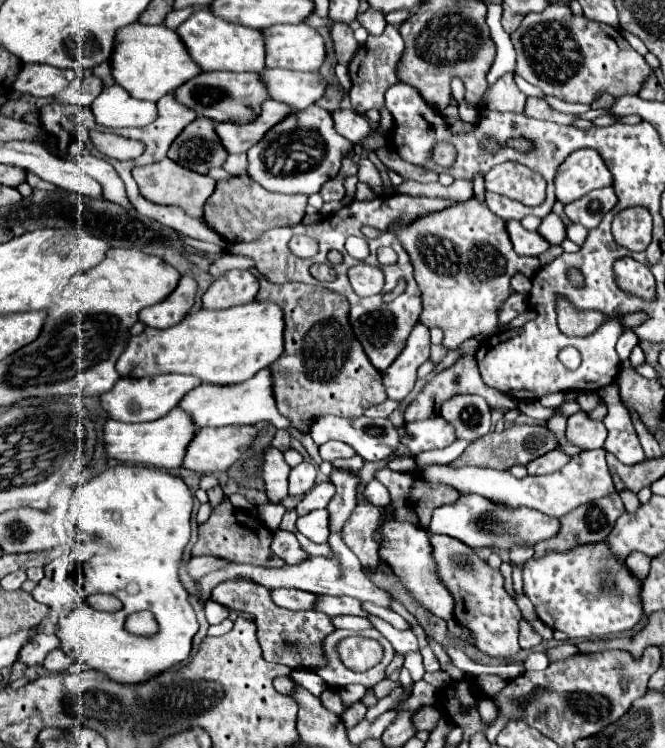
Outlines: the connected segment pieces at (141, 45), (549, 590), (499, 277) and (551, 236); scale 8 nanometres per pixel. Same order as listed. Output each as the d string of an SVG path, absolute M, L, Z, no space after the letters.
M132 23L118 31L116 47L110 59L112 75L118 85L122 85L130 95L144 101L158 101L160 97L174 93L182 83L194 79L202 69L190 59L186 45L180 35L166 25L144 25Z
M586 543L582 547L570 551L548 551L544 557L532 557L522 567L524 575L524 591L534 603L536 615L554 631L564 631L572 639L604 639L618 635L622 631L632 629L642 611L642 579L630 573L626 563L618 561L618 557L610 551L608 543Z
M470 199L468 203L458 203L448 207L446 211L424 215L416 219L408 227L396 229L400 243L410 253L412 265L414 265L414 277L422 291L422 317L420 321L428 327L440 327L444 331L442 345L448 349L458 349L458 345L470 337L490 337L498 331L498 315L504 305L504 301L510 297L510 279L516 273L522 273L526 277L532 277L540 269L538 257L522 257L514 253L514 247L510 243L506 221L496 217L484 201Z
M550 213L548 217L542 219L538 233L542 233L542 237L546 237L550 245L560 245L566 239L566 225L556 213Z

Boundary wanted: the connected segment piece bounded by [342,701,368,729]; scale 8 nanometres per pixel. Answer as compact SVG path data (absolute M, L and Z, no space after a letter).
M358 701L358 703L354 703L352 707L348 707L348 709L346 709L346 713L342 715L342 723L344 723L348 729L352 729L358 721L362 721L362 719L364 719L366 711L368 711L368 709L366 709L366 705Z

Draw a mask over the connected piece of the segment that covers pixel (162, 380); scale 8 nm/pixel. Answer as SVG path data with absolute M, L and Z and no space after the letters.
M154 375L148 379L130 379L130 377L120 377L116 385L102 395L102 407L104 411L116 419L116 421L126 421L126 423L138 423L138 421L154 421L164 417L170 409L174 409L182 397L198 387L202 381L192 375Z

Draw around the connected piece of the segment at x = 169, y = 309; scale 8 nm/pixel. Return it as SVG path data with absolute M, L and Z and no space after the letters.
M182 275L176 291L166 299L166 303L156 303L152 307L146 307L140 313L140 321L146 327L154 329L168 329L184 319L184 315L194 305L196 295L196 283L188 275Z

